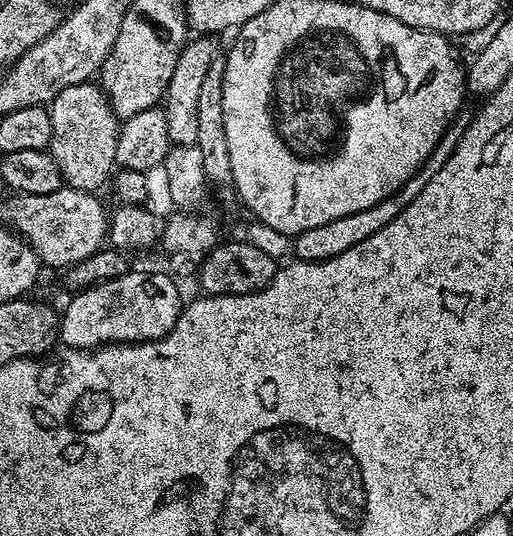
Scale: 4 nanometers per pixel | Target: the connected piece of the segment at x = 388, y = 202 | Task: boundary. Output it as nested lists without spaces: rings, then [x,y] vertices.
[[[450,129],[447,131],[440,138],[438,146],[432,150],[432,156],[425,161],[424,166],[411,179],[407,179],[395,195],[388,195],[382,201],[378,201],[378,205],[370,205],[370,209],[362,209],[362,213],[350,213],[346,217],[338,217],[338,221],[326,221],[326,225],[306,229],[302,234],[295,236],[295,258],[306,263],[321,263],[346,253],[346,249],[366,241],[366,237],[374,237],[374,233],[378,233],[386,225],[390,225],[390,221],[394,221],[394,217],[398,217],[398,213],[402,213],[406,204],[414,201],[414,197],[418,197],[418,193],[422,193],[422,189],[430,181],[430,177],[434,177],[434,173],[438,173],[438,169],[442,169],[442,165],[446,165],[446,161],[454,153],[460,137],[461,132],[459,130]]]

